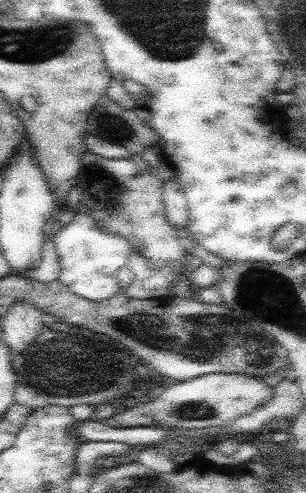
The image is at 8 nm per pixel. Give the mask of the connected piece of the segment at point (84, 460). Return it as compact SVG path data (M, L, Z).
M86 441L77 448L75 454L75 474L91 474L97 469L102 456L120 456L135 451L137 448L116 442Z

